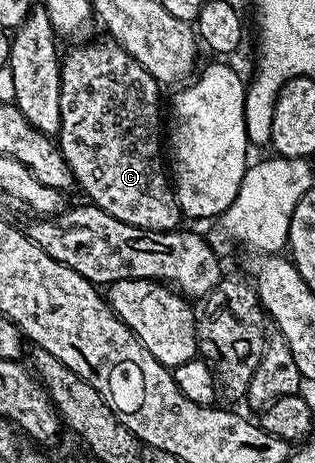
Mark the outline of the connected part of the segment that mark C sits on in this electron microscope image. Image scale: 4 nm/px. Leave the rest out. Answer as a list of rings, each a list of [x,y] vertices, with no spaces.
[[[94,42],[91,46],[78,46],[82,44],[74,44],[70,51],[61,55],[62,79],[60,80],[60,128],[56,135],[59,150],[62,151],[64,160],[68,164],[72,173],[77,189],[82,189],[87,194],[89,201],[93,205],[98,206],[104,212],[108,212],[112,216],[116,216],[116,220],[124,220],[124,224],[132,224],[141,230],[177,230],[183,221],[184,215],[178,209],[178,195],[174,193],[171,179],[162,171],[162,150],[164,154],[164,122],[162,126],[162,94],[160,91],[160,83],[157,82],[143,68],[143,66],[132,56],[128,56],[128,52],[124,52],[124,48],[120,48],[117,44],[109,44],[105,46],[102,42]]]

